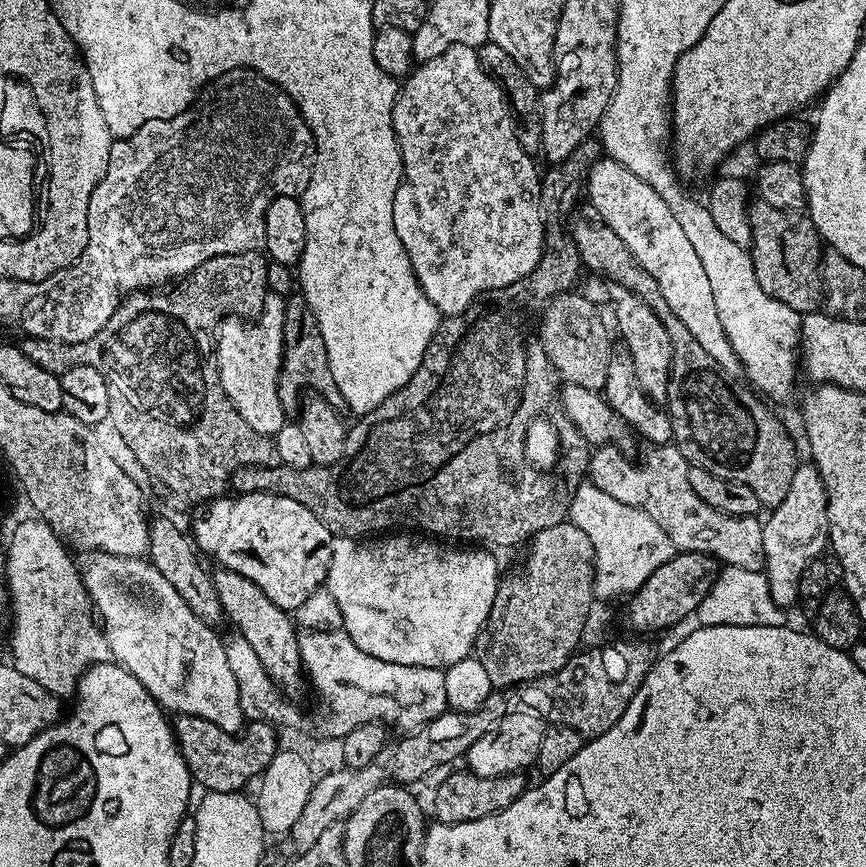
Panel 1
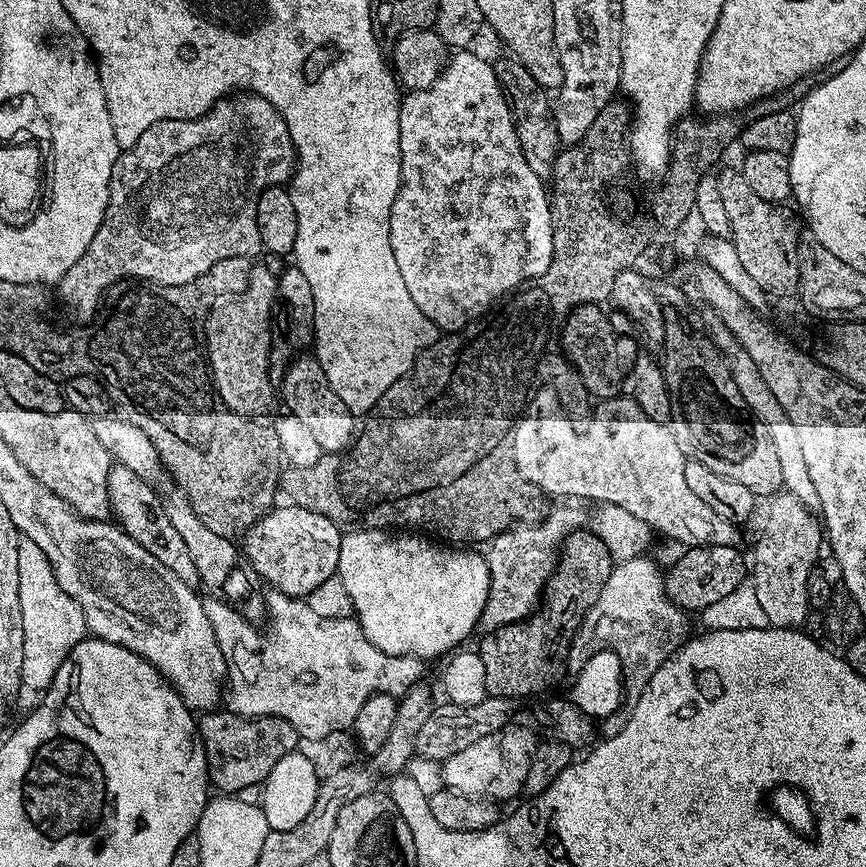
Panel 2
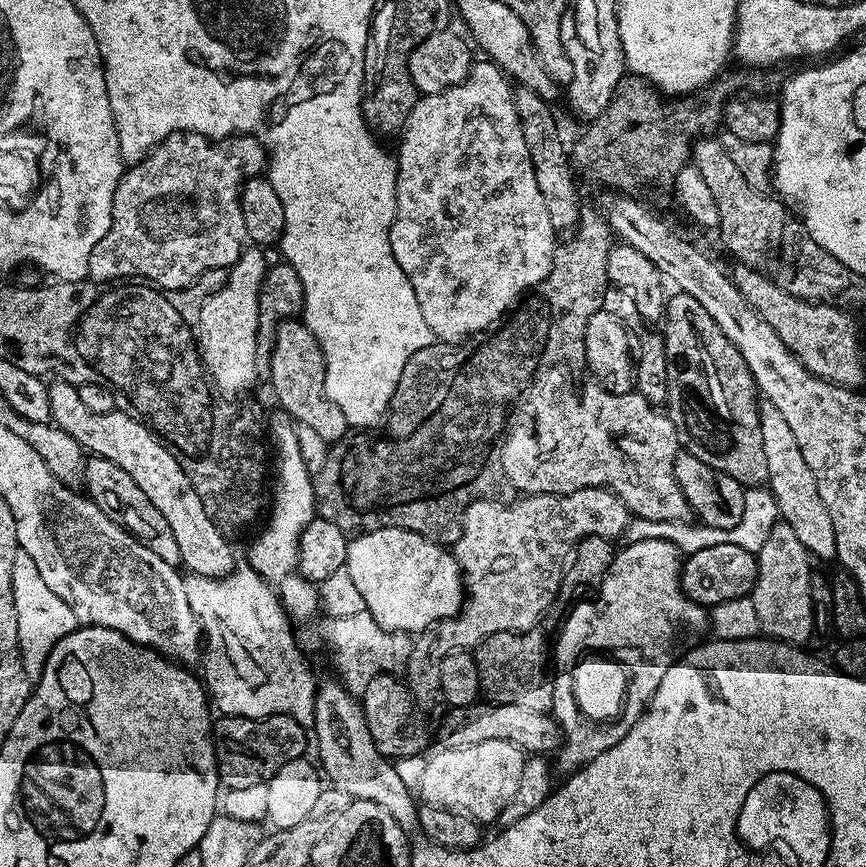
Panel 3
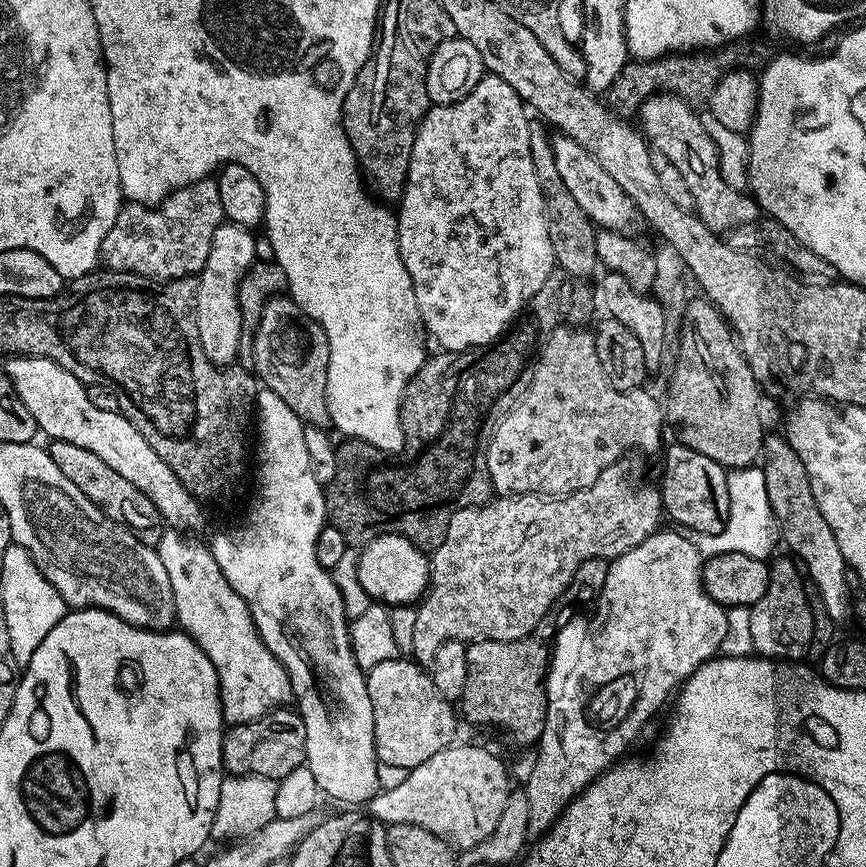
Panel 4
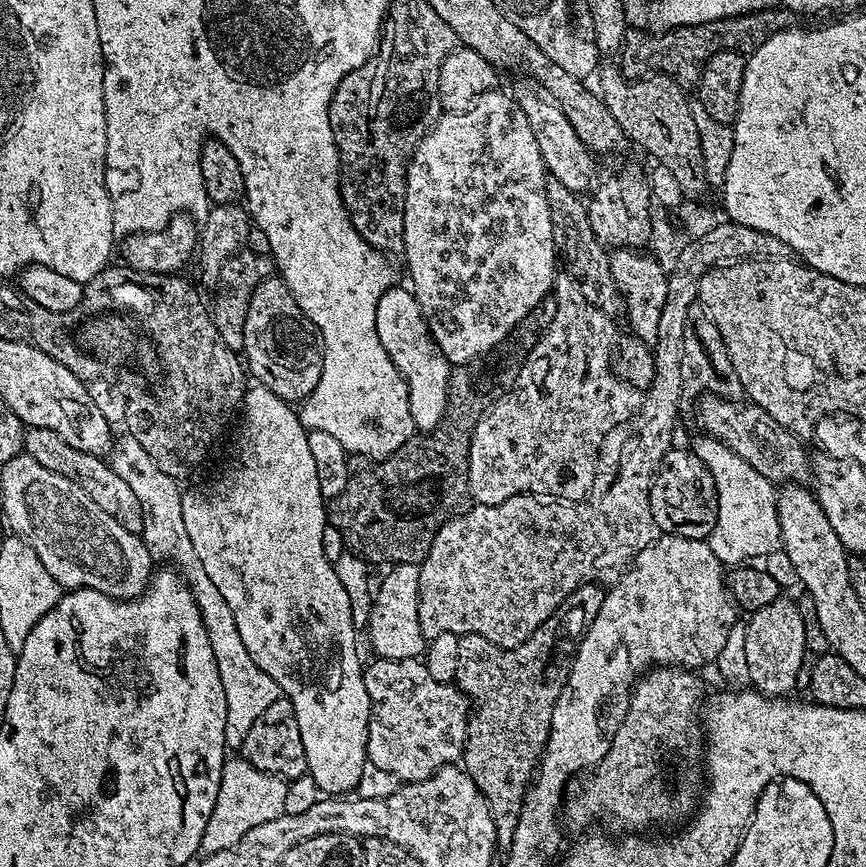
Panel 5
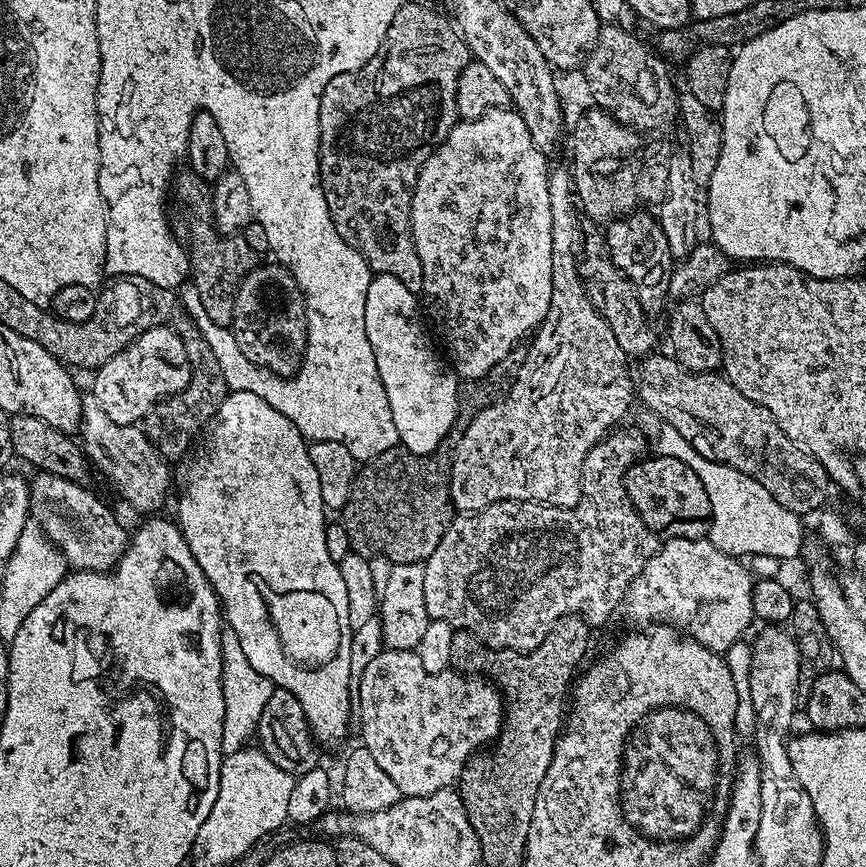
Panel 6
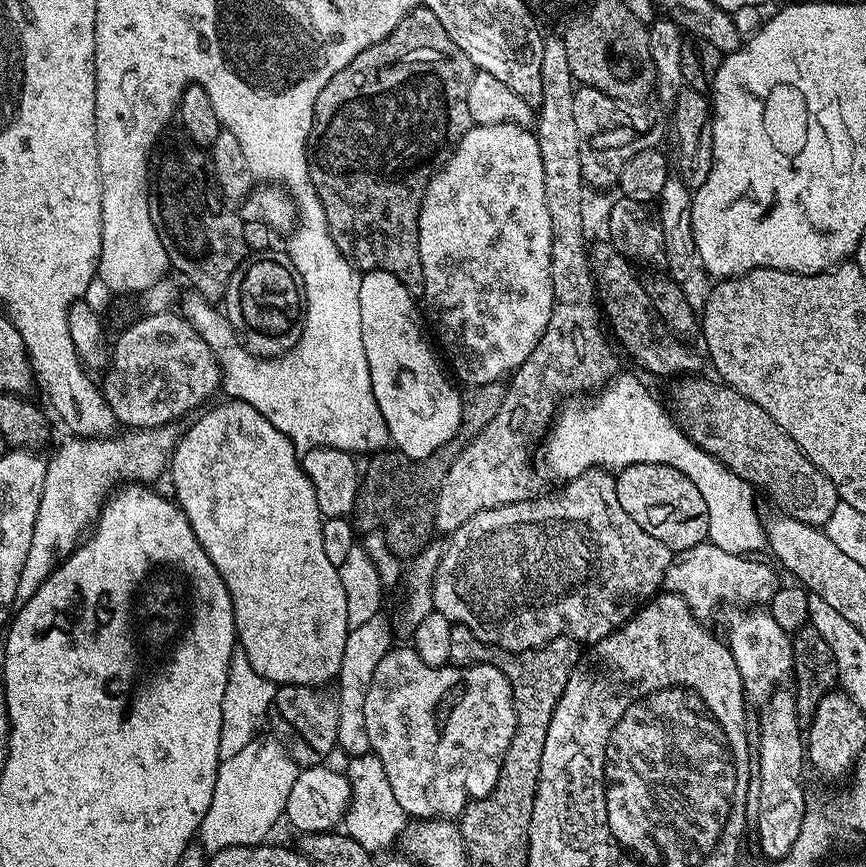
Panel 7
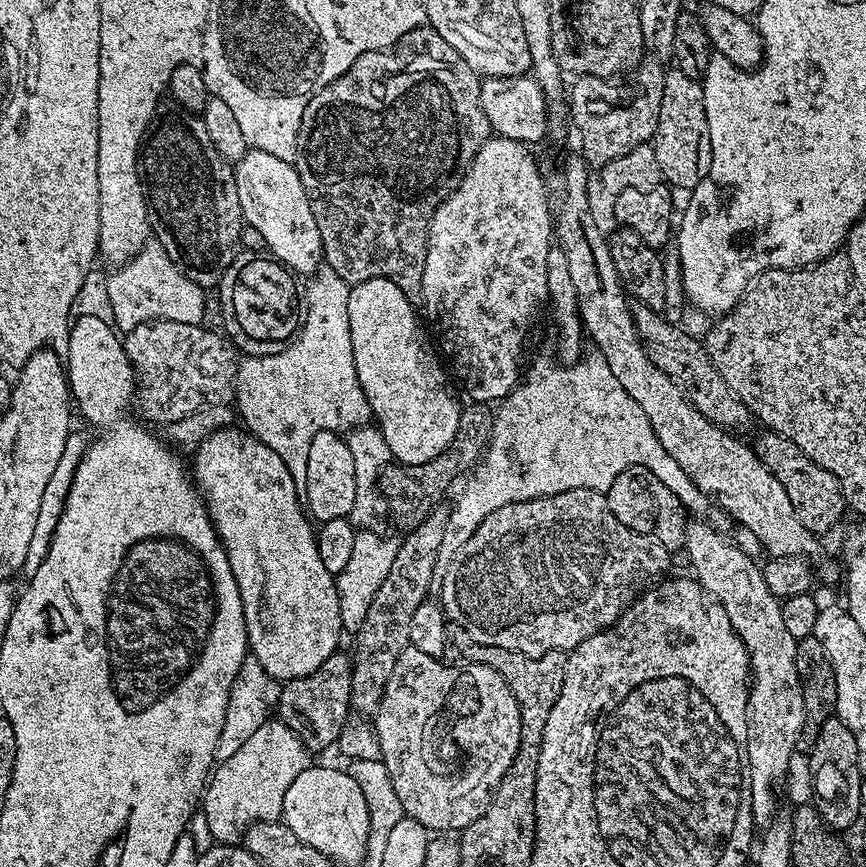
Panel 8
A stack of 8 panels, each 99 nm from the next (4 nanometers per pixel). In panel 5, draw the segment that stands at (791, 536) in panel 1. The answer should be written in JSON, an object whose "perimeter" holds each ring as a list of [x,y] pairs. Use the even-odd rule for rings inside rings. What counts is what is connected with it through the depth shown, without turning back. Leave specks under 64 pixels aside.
{"perimeter":[[[781,598],[762,606],[746,620],[746,666],[750,666],[749,683],[765,696],[782,698],[791,692],[804,668],[806,626],[802,622],[800,605],[795,599]],[[804,668],[804,669],[803,669]]]}

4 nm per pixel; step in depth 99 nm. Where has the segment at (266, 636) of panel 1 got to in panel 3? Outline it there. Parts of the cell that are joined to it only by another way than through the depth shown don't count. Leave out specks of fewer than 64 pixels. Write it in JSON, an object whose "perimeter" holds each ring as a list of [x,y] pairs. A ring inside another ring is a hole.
{"perimeter":[[[62,378],[57,379],[56,385],[48,388],[48,401],[56,427],[66,430],[66,434],[74,437],[81,448],[92,456],[101,456],[114,462],[114,466],[122,466],[122,470],[126,470],[126,474],[130,474],[130,478],[138,482],[138,487],[146,494],[146,498],[150,498],[150,502],[154,502],[154,507],[161,512],[162,518],[166,518],[166,523],[178,542],[180,564],[188,567],[187,571],[191,575],[219,580],[223,576],[232,575],[237,564],[236,556],[228,545],[229,537],[218,526],[214,526],[186,470],[178,466],[178,458],[170,454],[168,447],[148,425],[130,418],[124,412],[94,414],[94,410],[86,410],[82,398],[78,398],[77,385],[67,384]]]}

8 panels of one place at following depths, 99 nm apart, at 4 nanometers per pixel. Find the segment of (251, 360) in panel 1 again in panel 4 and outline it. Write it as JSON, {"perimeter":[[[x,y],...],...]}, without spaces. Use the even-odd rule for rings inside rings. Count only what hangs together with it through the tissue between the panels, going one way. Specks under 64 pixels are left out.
{"perimeter":[[[227,222],[220,224],[218,230],[214,230],[214,238],[210,242],[210,254],[198,273],[196,280],[198,338],[202,342],[206,358],[210,358],[210,362],[217,366],[232,366],[237,363],[236,355],[240,352],[240,339],[246,336],[242,310],[238,302],[238,290],[242,278],[252,269],[253,264],[257,263],[256,239],[251,228]]]}

